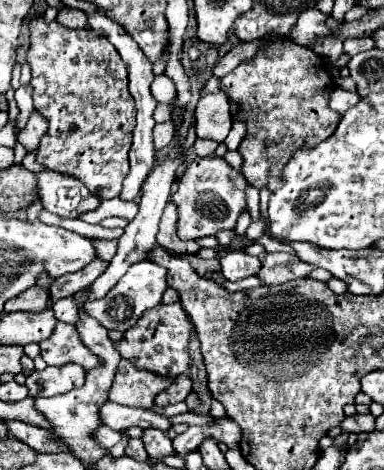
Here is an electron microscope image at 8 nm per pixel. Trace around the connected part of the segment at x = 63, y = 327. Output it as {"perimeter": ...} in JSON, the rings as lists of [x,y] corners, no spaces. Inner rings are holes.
{"perimeter":[[[57,321],[51,337],[41,341],[39,347],[41,347],[41,357],[47,361],[47,365],[77,363],[85,371],[99,365],[99,359],[85,347],[75,325],[63,321]]]}

